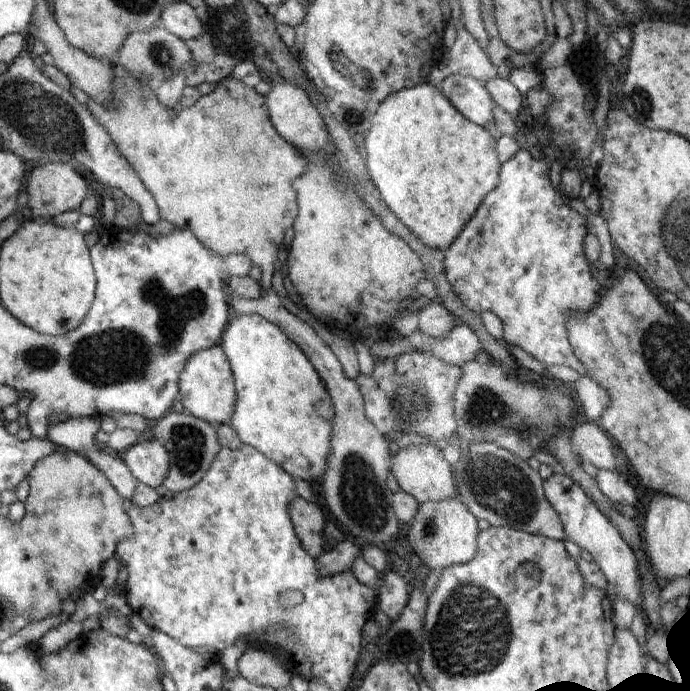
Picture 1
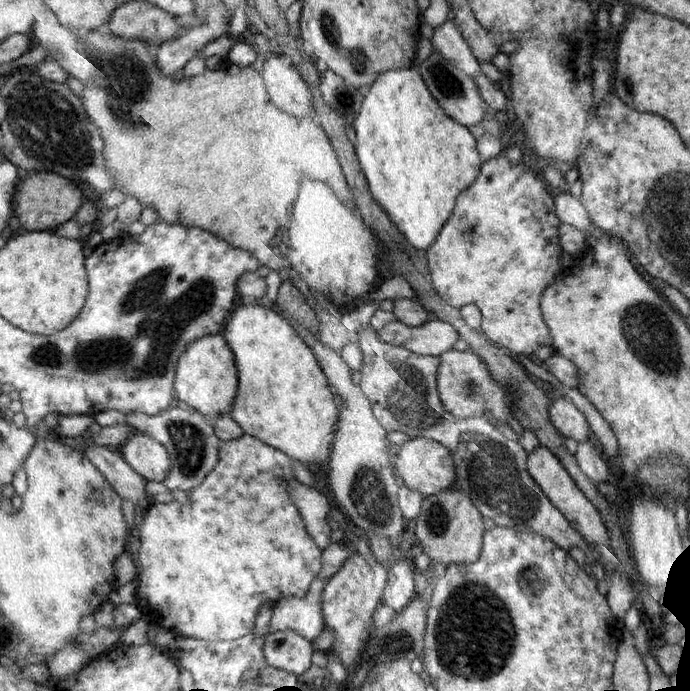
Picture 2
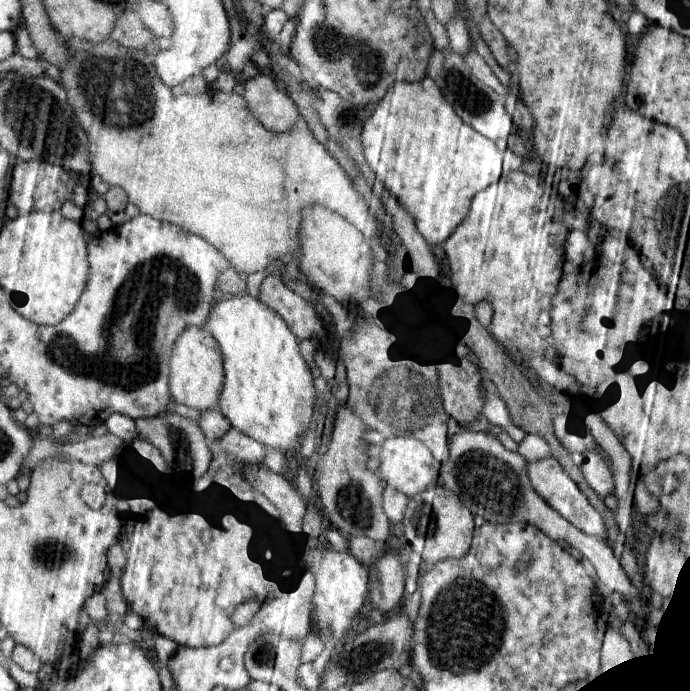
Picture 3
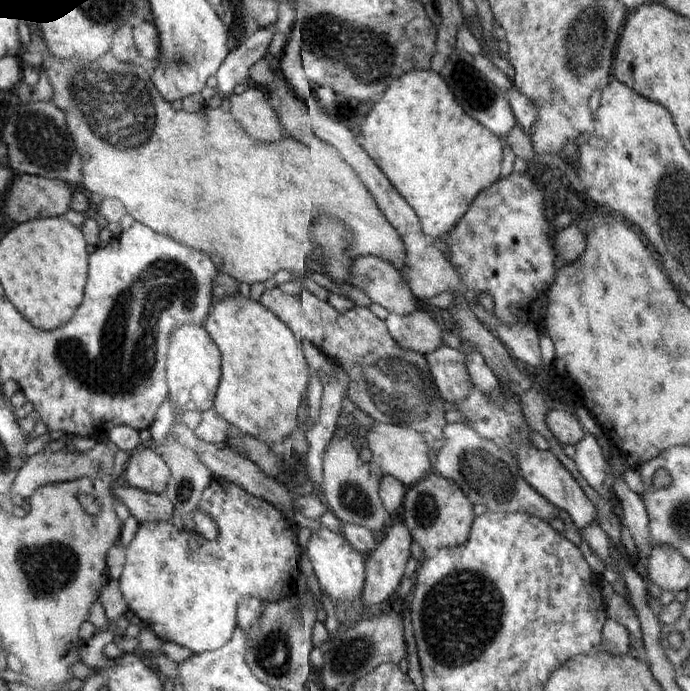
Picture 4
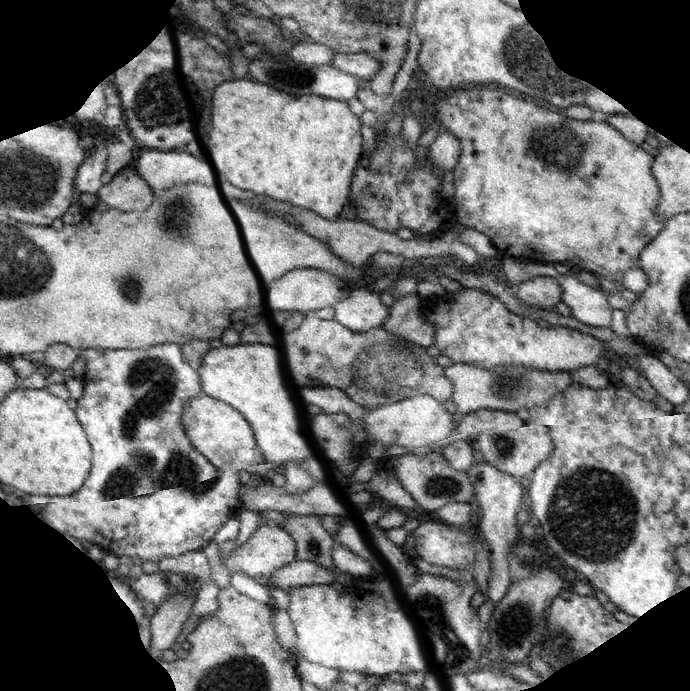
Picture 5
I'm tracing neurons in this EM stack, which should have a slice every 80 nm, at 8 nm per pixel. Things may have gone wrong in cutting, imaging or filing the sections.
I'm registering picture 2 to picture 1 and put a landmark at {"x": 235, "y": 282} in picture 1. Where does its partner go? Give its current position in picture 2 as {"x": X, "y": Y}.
{"x": 248, "y": 279}

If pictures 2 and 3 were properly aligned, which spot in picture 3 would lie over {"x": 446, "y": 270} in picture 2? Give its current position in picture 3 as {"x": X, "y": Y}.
{"x": 463, "y": 268}

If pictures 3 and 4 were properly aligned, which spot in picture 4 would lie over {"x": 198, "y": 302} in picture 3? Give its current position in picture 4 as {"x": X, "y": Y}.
{"x": 203, "y": 311}

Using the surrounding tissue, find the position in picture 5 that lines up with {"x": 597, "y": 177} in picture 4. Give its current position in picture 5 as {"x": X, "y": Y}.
{"x": 450, "y": 76}

